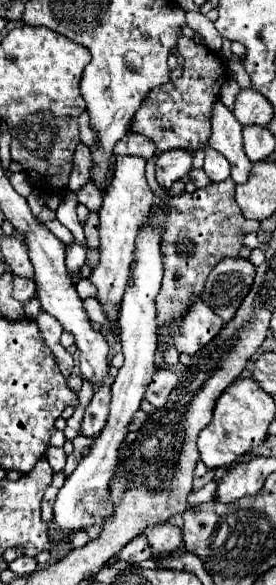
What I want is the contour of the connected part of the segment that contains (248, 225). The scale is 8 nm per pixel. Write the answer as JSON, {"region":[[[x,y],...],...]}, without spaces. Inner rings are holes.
{"region":[[[228,178],[218,184],[208,184],[206,188],[197,189],[193,193],[184,192],[172,198],[172,208],[166,224],[166,234],[162,238],[162,260],[164,260],[164,280],[162,290],[156,298],[158,306],[158,336],[168,336],[164,360],[166,364],[178,362],[178,350],[172,340],[172,324],[184,312],[190,294],[202,294],[204,282],[212,268],[222,258],[236,258],[240,248],[244,246],[244,236],[250,232],[258,232],[260,222],[246,220],[240,214],[240,208],[234,200],[234,180]],[[166,326],[166,330],[162,330]]]}

